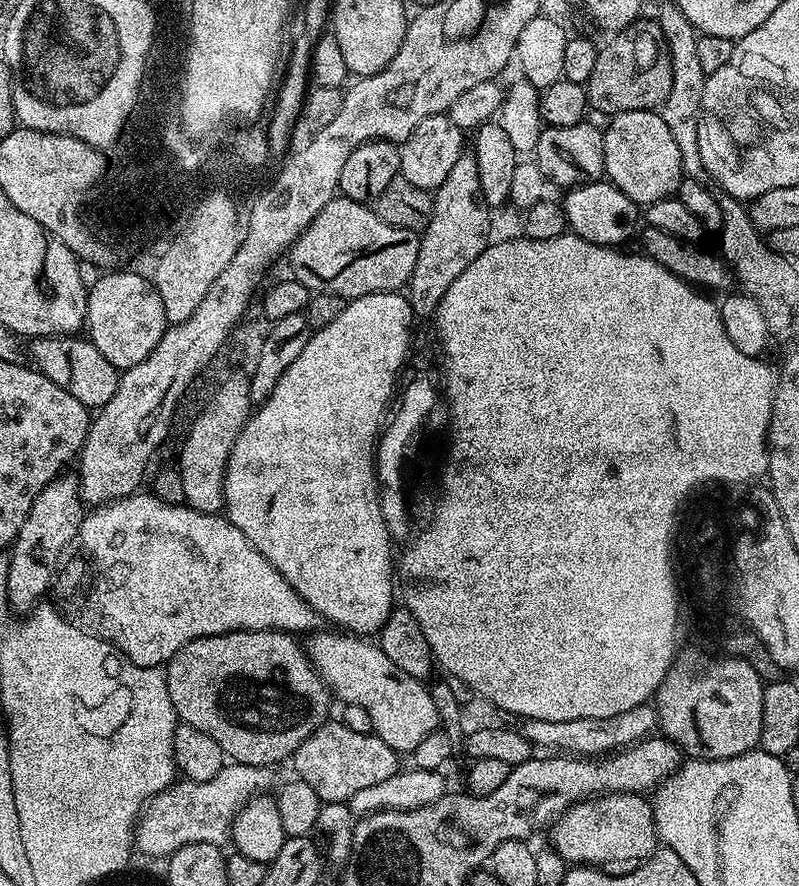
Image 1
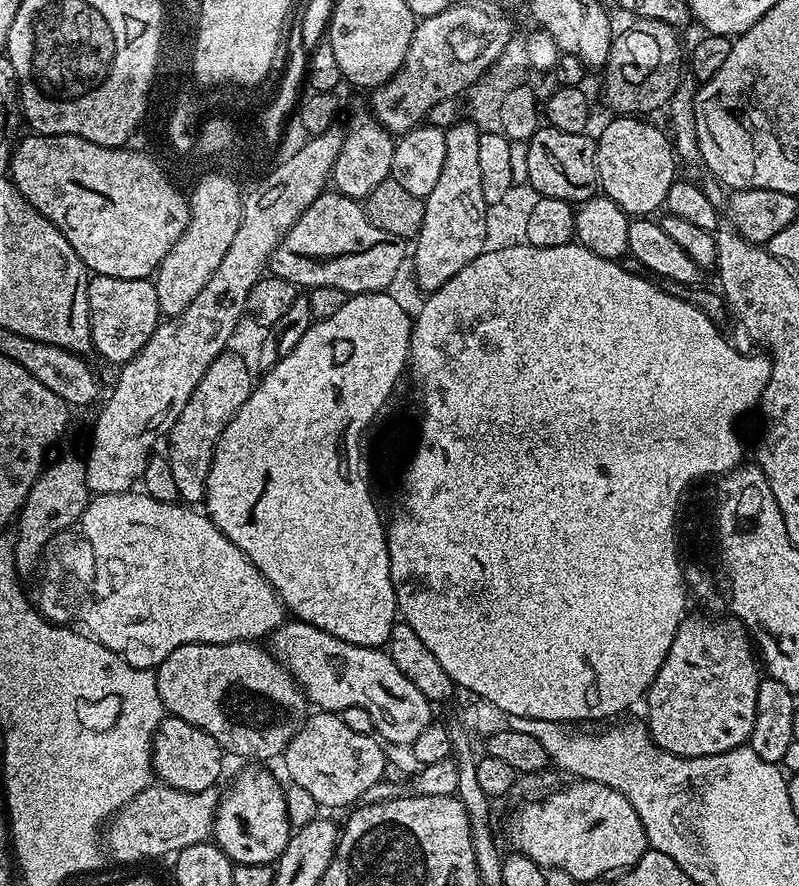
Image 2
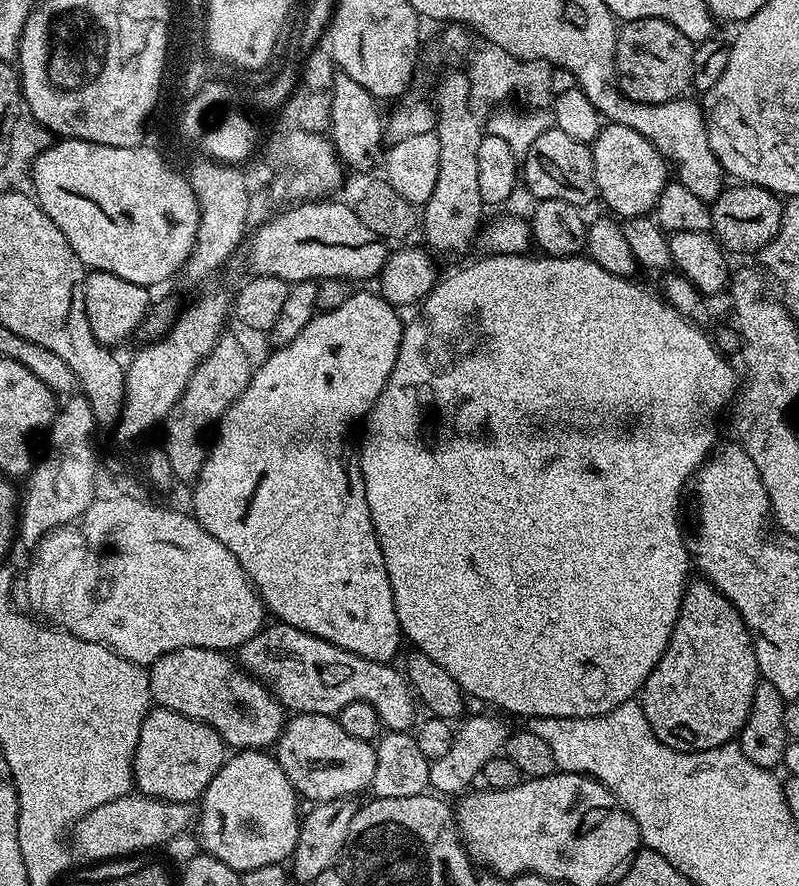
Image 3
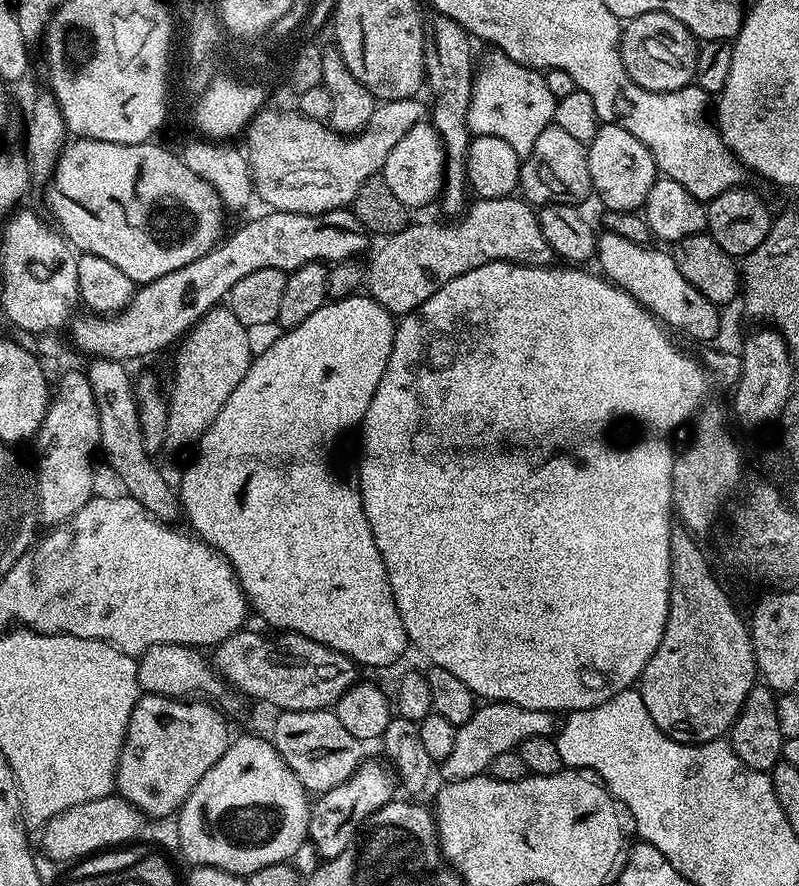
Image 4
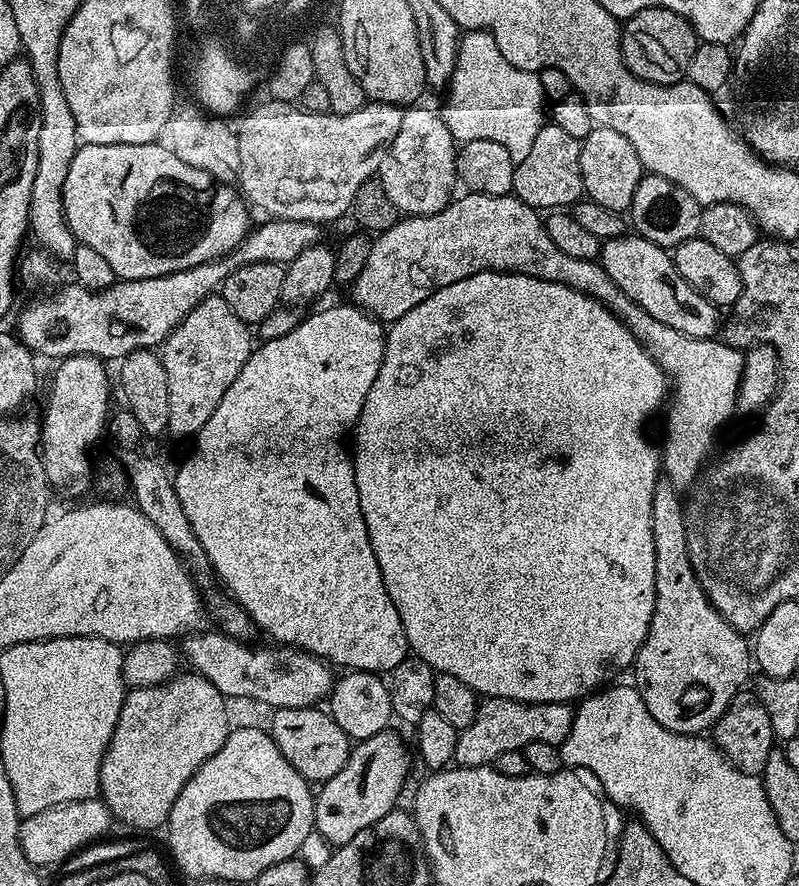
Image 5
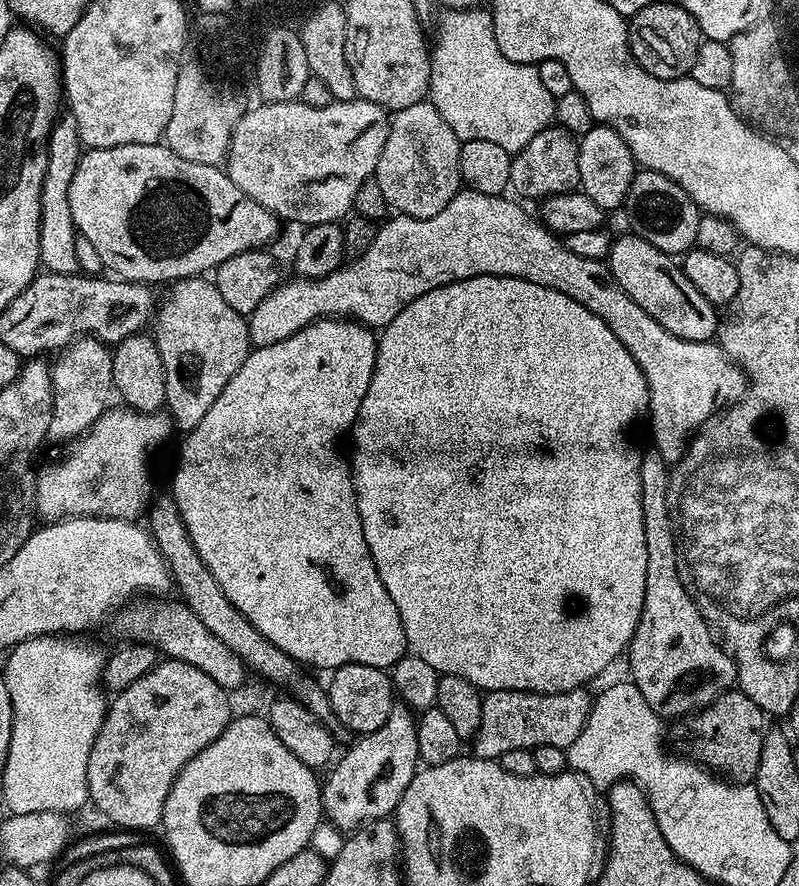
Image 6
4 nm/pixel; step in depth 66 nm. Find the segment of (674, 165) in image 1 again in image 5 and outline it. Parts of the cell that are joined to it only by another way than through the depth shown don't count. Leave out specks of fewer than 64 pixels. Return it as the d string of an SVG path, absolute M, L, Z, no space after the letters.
M596 126L588 137L580 141L580 161L584 196L598 206L606 206L606 210L611 212L627 213L632 207L634 190L638 190L638 182L646 174L638 158L638 150L634 150L618 130Z

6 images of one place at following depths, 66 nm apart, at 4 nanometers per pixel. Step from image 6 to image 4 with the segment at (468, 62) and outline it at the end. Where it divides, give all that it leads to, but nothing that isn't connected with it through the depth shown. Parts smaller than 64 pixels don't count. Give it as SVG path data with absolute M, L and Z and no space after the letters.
M493 51L493 56L484 65L477 67L472 81L472 97L469 98L468 129L472 136L493 136L502 138L513 148L514 154L521 158L528 156L530 150L534 150L534 142L542 130L546 130L549 124L556 118L556 99L546 87L543 75L539 71L525 68L523 64L515 64L509 56L503 52Z

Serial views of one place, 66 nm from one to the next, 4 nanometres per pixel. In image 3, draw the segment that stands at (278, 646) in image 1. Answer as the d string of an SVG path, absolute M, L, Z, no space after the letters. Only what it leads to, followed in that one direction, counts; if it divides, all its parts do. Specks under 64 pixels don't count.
M179 648L158 658L147 669L150 694L161 708L169 708L178 714L209 724L232 750L268 750L284 732L286 709L273 696L261 680L251 676L228 652L209 648Z

